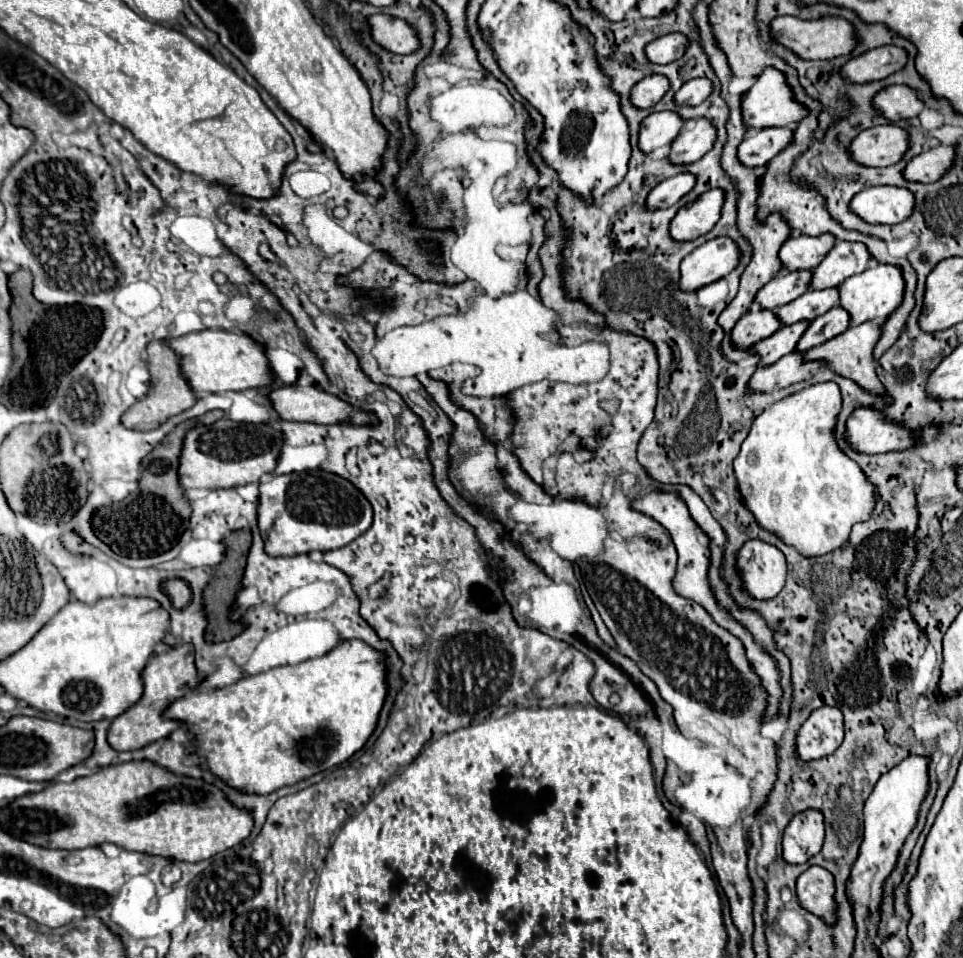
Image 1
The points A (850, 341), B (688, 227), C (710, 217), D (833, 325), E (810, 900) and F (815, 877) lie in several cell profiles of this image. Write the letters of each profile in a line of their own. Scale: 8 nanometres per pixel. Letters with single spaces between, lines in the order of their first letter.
A
B C
D
E F

